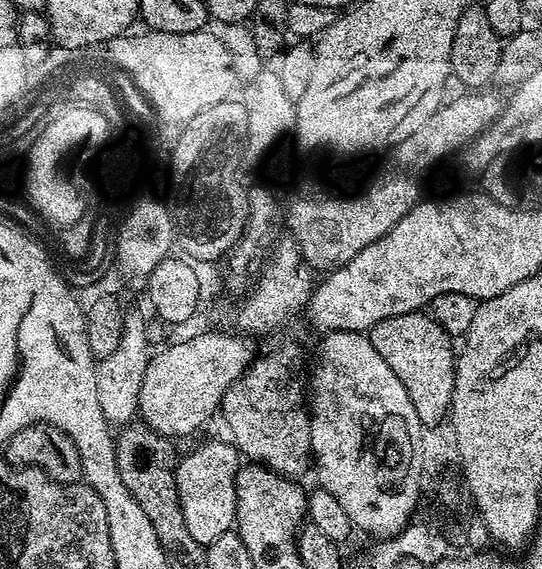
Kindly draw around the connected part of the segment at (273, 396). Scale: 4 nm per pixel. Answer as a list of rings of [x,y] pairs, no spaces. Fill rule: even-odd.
[[[284,344],[281,348],[276,348],[273,352],[268,352],[265,356],[257,355],[253,359],[252,363],[249,365],[247,372],[240,377],[239,380],[235,380],[233,384],[226,390],[226,394],[220,399],[220,407],[218,409],[219,415],[222,417],[224,415],[224,424],[228,427],[228,432],[232,437],[230,437],[231,443],[234,445],[237,452],[243,454],[245,457],[248,456],[249,461],[259,462],[266,468],[275,472],[277,477],[280,478],[300,478],[300,475],[307,470],[308,466],[313,463],[314,457],[312,453],[311,446],[311,418],[310,413],[310,384],[306,379],[306,370],[304,374],[304,352],[296,344]]]

